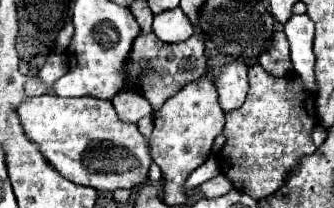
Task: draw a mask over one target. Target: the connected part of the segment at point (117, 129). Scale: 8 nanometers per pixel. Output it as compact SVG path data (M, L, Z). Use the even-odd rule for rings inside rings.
M29 97L17 107L23 133L39 147L47 163L77 185L101 191L131 189L147 179L151 155L135 123L119 121L111 101L95 97Z

